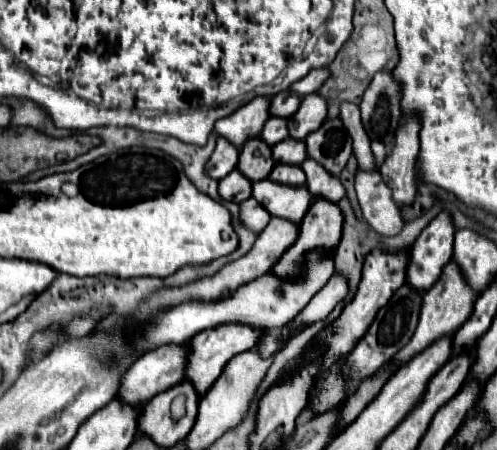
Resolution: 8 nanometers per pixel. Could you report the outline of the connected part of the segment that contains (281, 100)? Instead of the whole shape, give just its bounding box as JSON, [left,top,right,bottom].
[269,90,299,118]

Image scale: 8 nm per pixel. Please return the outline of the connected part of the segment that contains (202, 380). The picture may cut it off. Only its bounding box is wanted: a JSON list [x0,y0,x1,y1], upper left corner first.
[185,324,265,394]

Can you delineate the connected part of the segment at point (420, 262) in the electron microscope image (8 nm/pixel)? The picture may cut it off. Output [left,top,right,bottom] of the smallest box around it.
[405,212,455,294]

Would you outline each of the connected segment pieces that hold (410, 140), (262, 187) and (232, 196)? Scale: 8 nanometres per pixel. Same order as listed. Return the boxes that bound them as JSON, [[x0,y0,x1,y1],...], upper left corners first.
[[381,118,419,208],[253,180,311,224],[219,170,251,204]]

